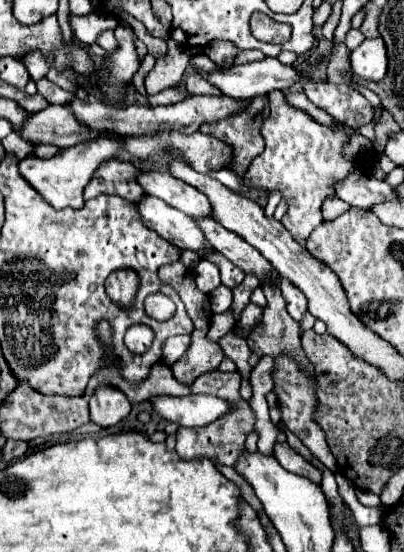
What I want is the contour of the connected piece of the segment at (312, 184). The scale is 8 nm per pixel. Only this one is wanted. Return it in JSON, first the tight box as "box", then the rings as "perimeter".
{"box":[247,90,371,244],"perimeter":[[[281,90],[271,92],[269,102],[271,120],[263,124],[263,138],[267,140],[267,146],[263,154],[259,154],[251,162],[247,178],[253,182],[253,186],[265,192],[279,188],[283,192],[283,198],[289,198],[289,210],[283,216],[281,224],[299,244],[305,244],[307,236],[321,224],[323,200],[335,194],[331,188],[333,180],[347,176],[353,166],[367,168],[371,166],[371,162],[367,164],[367,160],[363,158],[359,158],[359,162],[347,162],[341,156],[341,144],[347,140],[347,134],[335,132],[333,128],[315,122],[307,112],[293,108]]]}

